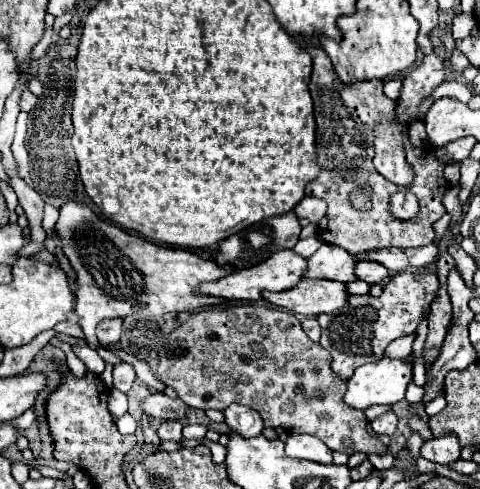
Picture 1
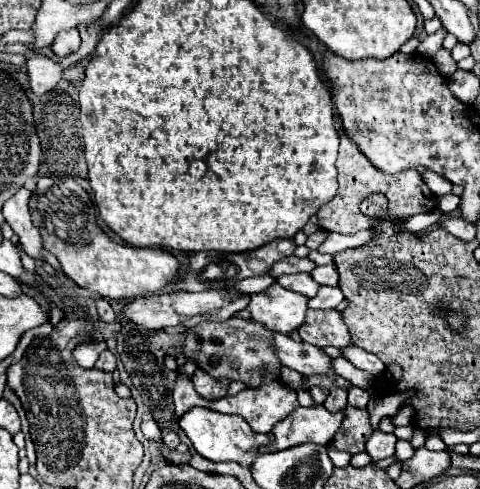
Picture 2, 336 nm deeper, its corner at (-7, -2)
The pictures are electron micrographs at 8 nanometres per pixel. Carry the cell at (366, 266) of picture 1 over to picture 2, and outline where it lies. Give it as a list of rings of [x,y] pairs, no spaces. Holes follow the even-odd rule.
[[[323,265],[323,267],[315,267],[311,273],[309,273],[319,285],[337,285],[339,283],[339,275],[335,271],[335,265]]]

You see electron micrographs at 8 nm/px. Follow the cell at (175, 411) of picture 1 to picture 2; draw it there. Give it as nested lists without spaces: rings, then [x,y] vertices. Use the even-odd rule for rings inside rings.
[[[197,369],[193,373],[193,385],[195,385],[195,391],[199,395],[203,395],[205,399],[221,399],[227,395],[227,389],[229,389],[229,383],[231,381],[223,381],[223,379],[213,379],[211,375],[203,373],[203,369]]]

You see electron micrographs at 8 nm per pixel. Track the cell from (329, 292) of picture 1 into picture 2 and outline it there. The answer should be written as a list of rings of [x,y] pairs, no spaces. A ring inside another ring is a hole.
[[[273,283],[269,289],[251,295],[247,309],[235,313],[235,317],[261,323],[277,333],[291,333],[305,321],[307,301],[307,297]]]

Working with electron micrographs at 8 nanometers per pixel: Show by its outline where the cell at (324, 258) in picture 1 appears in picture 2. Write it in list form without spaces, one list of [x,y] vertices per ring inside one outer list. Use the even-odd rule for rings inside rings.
[[[309,273],[281,275],[281,277],[277,279],[277,283],[279,283],[283,289],[291,289],[291,291],[301,293],[301,295],[305,295],[305,297],[315,297],[315,293],[317,293],[317,289],[319,289],[319,283],[315,283]]]

